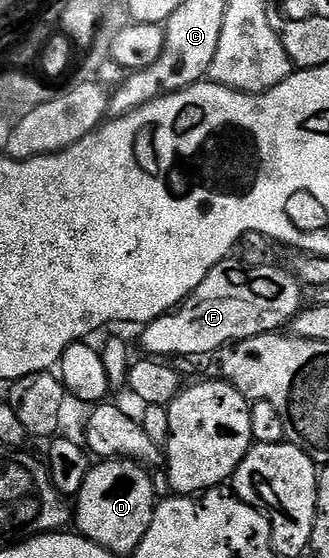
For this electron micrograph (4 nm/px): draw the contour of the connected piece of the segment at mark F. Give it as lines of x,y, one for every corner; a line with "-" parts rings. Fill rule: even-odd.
237,258
223,260
206,274
195,290
177,308
143,327
142,346
147,355
154,358
172,358
168,356
202,356
233,343
258,337
262,333
279,331
289,325
304,306
303,285
287,269
274,266
250,266

